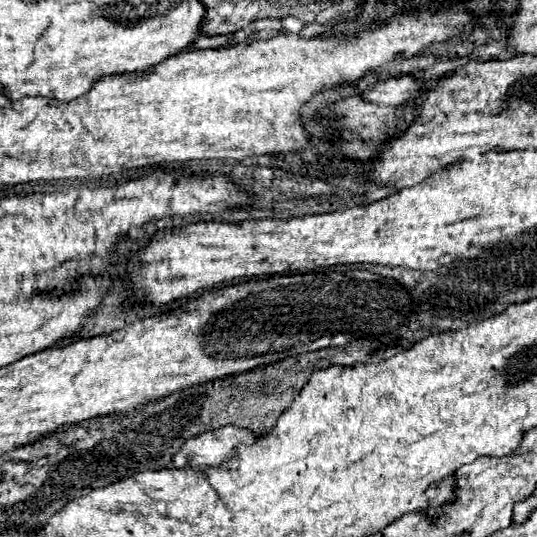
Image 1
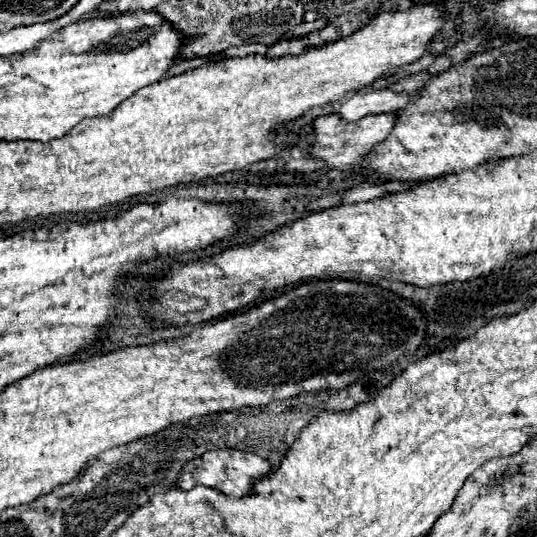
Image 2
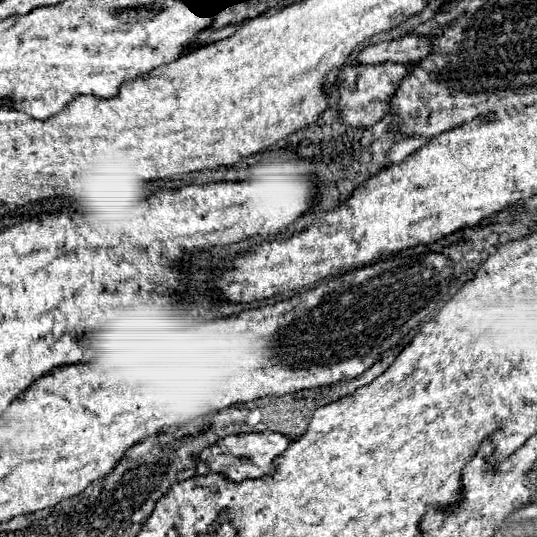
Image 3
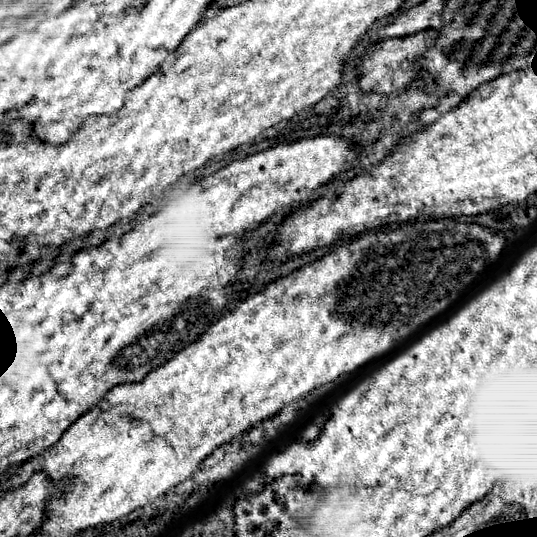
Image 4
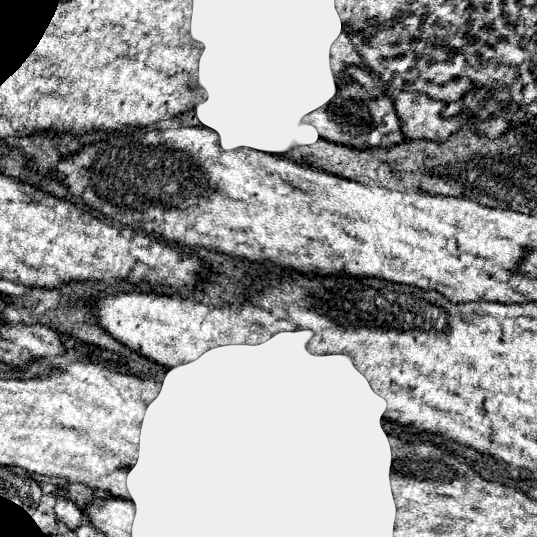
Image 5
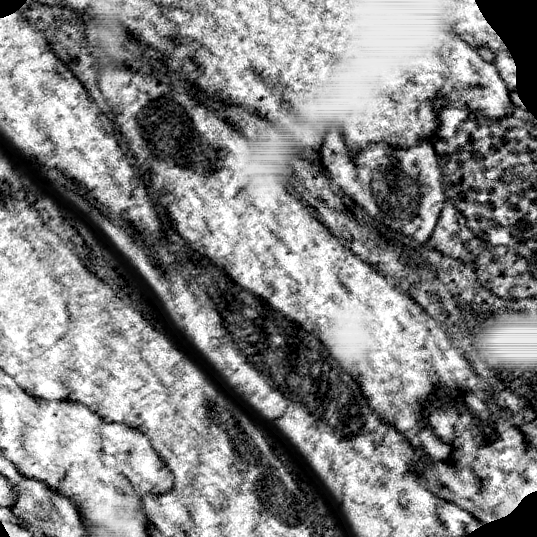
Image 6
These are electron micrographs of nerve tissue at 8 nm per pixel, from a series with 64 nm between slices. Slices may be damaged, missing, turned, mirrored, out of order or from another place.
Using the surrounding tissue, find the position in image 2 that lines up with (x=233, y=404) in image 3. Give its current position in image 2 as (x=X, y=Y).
(x=216, y=417)

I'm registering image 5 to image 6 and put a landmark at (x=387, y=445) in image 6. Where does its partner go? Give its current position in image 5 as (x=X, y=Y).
(x=480, y=313)

